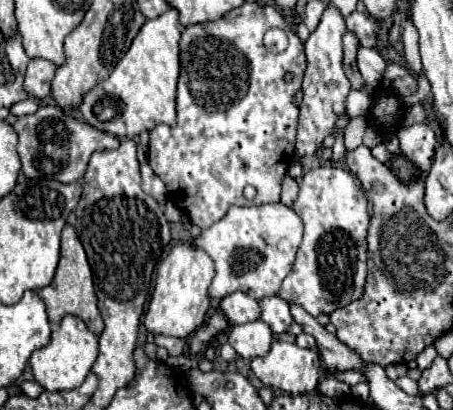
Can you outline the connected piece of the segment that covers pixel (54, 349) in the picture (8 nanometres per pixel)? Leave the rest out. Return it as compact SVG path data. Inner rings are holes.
M67 314L59 326L53 328L51 332L51 342L39 350L35 350L29 358L31 370L35 380L49 392L59 392L59 390L71 390L81 386L81 382L87 378L91 372L91 366L97 358L97 336L85 326L85 322L79 316Z

